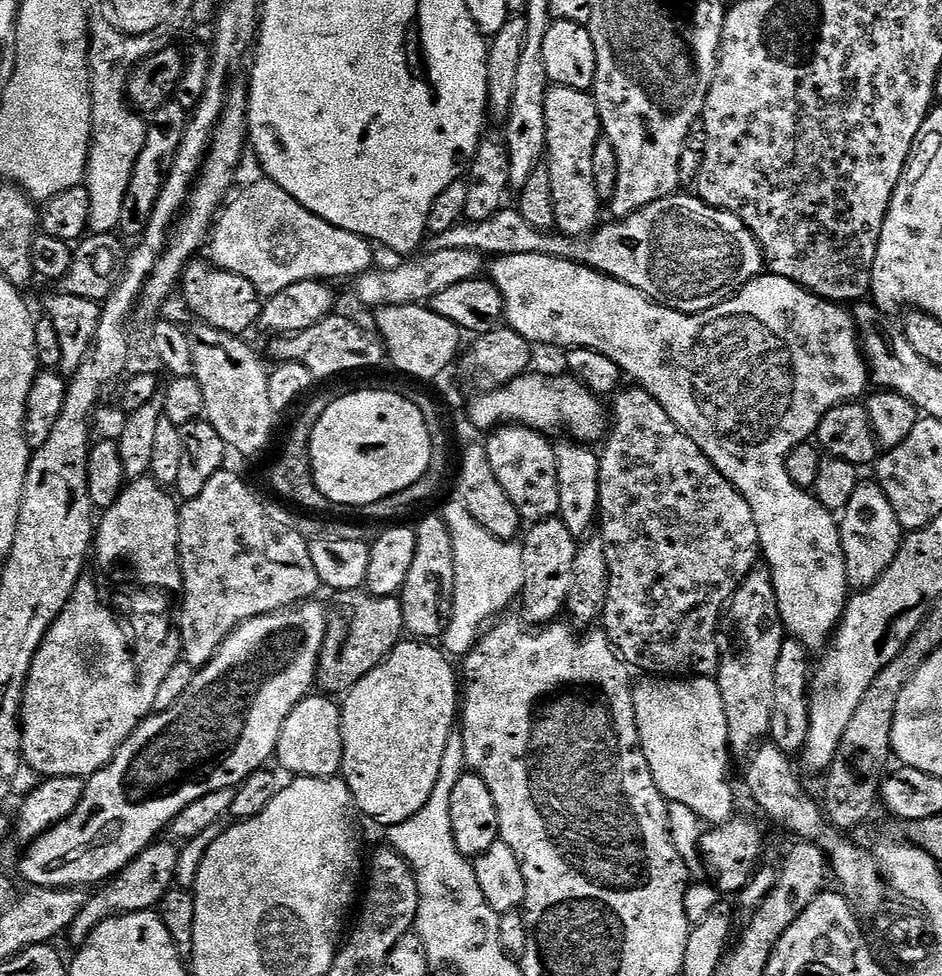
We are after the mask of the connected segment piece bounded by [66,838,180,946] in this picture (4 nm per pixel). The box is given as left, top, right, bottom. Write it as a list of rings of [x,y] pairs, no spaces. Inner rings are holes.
[[[157,839],[142,854],[138,854],[124,869],[111,880],[99,885],[93,896],[89,895],[84,901],[78,918],[67,930],[67,939],[72,939],[76,946],[83,946],[90,938],[90,934],[102,922],[106,922],[111,916],[125,916],[135,912],[151,912],[159,905],[162,897],[174,886],[180,848],[171,839]]]

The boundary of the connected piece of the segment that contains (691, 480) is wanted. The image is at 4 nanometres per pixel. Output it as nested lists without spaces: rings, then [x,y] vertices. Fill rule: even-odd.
[[[627,386],[621,387],[619,391],[615,393],[612,408],[610,404],[610,427],[606,432],[606,439],[603,441],[604,452],[599,453],[600,458],[600,511],[598,513],[598,534],[604,540],[606,546],[606,562],[610,562],[610,590],[608,591],[608,597],[604,603],[604,611],[602,613],[602,628],[607,632],[608,639],[611,640],[612,645],[615,646],[617,652],[624,657],[625,661],[633,669],[641,668],[641,673],[644,674],[659,674],[669,678],[691,678],[693,676],[706,676],[709,678],[715,677],[716,673],[720,671],[720,654],[722,651],[722,640],[718,635],[718,629],[722,624],[722,613],[725,611],[726,605],[732,596],[738,590],[738,586],[744,581],[744,579],[752,572],[752,569],[757,567],[758,561],[761,559],[762,553],[760,551],[760,539],[758,538],[758,526],[754,522],[754,514],[750,510],[750,506],[746,502],[746,498],[743,496],[733,484],[719,472],[715,466],[710,462],[710,458],[703,450],[698,446],[698,442],[694,442],[692,436],[687,436],[684,431],[678,427],[677,424],[670,418],[670,414],[666,414],[666,410],[659,402],[656,401],[653,396],[649,394],[645,388],[639,386]]]

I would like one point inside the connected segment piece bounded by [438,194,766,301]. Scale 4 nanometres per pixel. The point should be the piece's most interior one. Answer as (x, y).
(680, 246)

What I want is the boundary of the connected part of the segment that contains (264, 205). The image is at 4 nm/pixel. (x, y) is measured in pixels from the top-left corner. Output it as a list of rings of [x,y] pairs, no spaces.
[[[267,178],[259,179],[246,185],[240,193],[237,191],[217,215],[210,233],[210,260],[216,267],[224,268],[227,272],[240,272],[257,290],[262,290],[265,297],[278,294],[278,290],[286,290],[286,286],[294,286],[294,282],[319,278],[334,282],[338,276],[354,278],[373,267],[373,241],[326,222],[296,201],[282,186]]]

